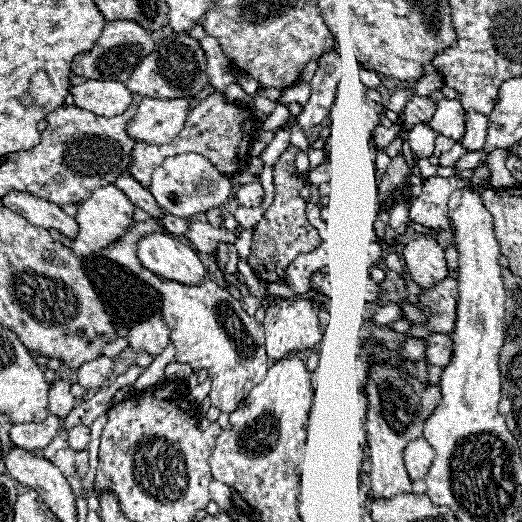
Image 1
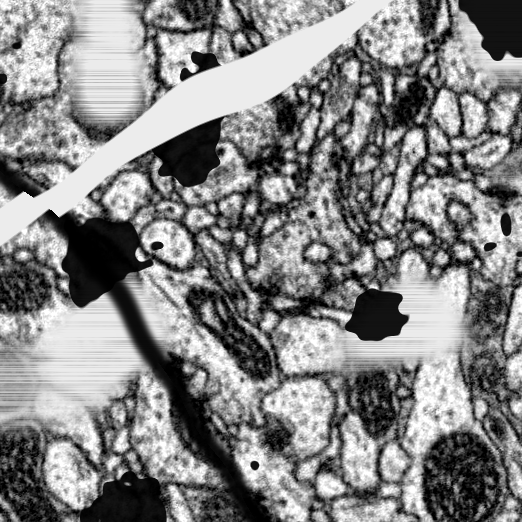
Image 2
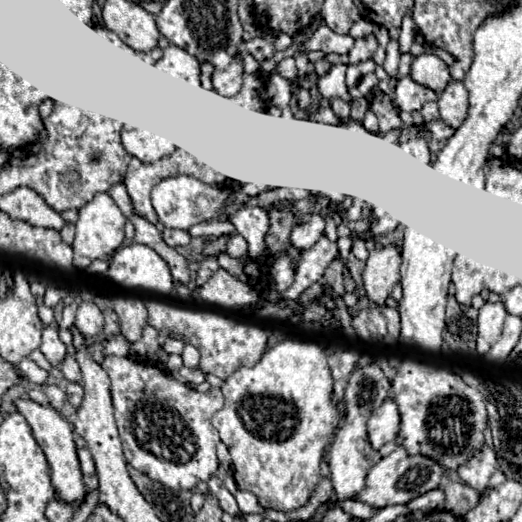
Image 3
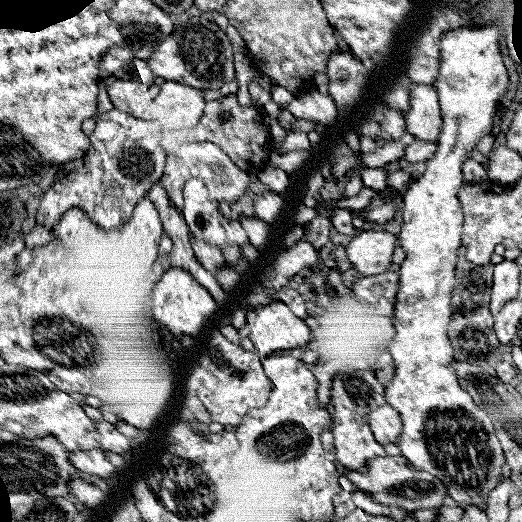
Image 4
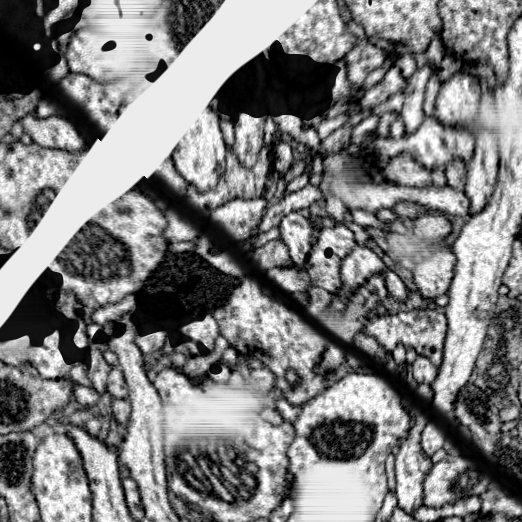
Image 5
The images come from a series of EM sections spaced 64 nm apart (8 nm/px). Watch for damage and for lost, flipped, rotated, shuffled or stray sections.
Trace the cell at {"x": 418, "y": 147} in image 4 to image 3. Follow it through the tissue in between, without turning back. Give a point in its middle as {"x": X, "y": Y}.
{"x": 440, "y": 130}

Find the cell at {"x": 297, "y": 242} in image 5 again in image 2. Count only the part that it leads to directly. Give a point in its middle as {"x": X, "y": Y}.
{"x": 277, "y": 189}

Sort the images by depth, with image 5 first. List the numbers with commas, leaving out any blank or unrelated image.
5, 3, 4, 1, 2

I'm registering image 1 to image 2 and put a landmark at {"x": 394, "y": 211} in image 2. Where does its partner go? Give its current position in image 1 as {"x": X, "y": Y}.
{"x": 401, "y": 209}

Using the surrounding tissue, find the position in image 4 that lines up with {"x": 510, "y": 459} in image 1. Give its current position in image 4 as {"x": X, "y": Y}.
{"x": 490, "y": 434}

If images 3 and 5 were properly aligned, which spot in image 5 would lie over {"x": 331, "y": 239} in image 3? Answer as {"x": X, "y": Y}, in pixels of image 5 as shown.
{"x": 368, "y": 245}

